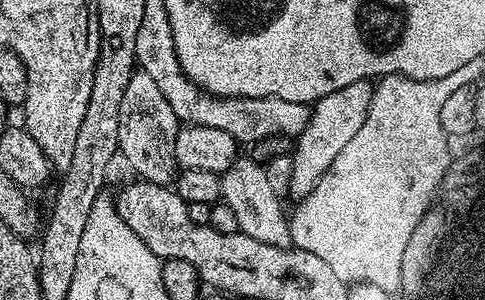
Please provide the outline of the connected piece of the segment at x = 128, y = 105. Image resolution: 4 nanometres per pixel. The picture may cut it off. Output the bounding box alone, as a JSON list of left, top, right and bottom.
[119,74,181,186]

